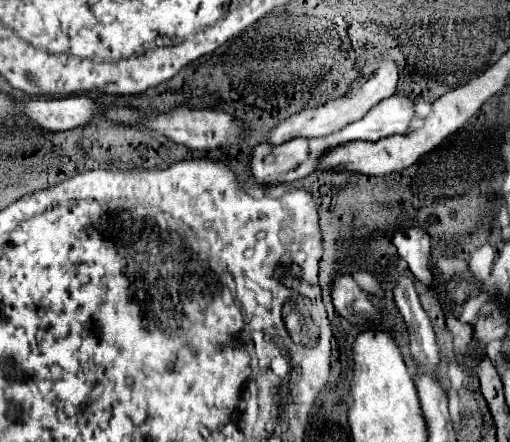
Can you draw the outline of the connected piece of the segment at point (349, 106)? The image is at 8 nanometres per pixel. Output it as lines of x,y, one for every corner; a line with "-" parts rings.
374,59
370,61
364,71
362,71
364,77
358,77
348,93
340,99
332,99
328,101
326,105
322,107
308,107
296,115
292,115
290,119
286,119
284,123
280,123
270,135
268,135
268,143
284,143
288,139
294,139
294,137
324,137
324,135
330,135
330,133
336,133
340,129
344,129
346,125
362,119
372,107
376,107
382,99
388,99
396,93
396,83
398,83
398,71
396,71
396,65
394,61
390,59

